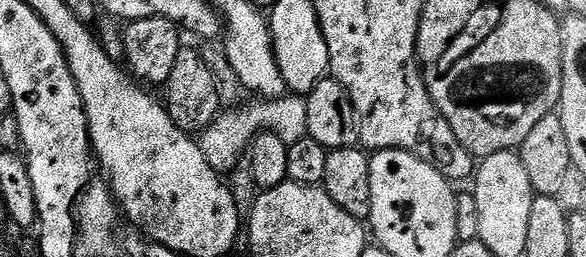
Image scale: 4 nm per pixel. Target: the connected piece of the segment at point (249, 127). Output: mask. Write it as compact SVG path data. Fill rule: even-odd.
M286 94L281 98L266 98L261 102L254 102L258 104L250 104L247 108L245 106L235 107L233 110L223 111L212 122L212 126L207 128L205 132L201 133L200 143L202 146L202 153L207 163L214 168L215 172L219 174L227 174L238 164L238 159L243 159L244 153L249 149L251 142L255 136L260 132L275 132L281 138L283 143L287 146L307 139L306 134L306 102L301 95Z

